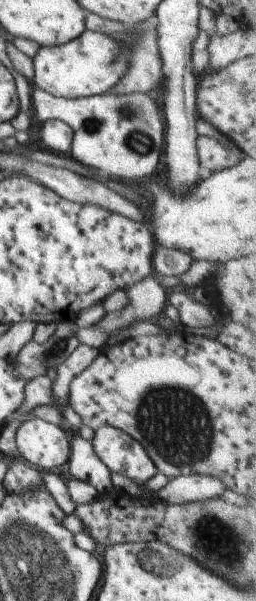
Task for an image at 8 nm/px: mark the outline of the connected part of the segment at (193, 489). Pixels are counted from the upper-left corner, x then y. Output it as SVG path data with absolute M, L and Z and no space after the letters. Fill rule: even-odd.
M186 474L171 478L156 498L164 504L183 504L186 502L208 501L222 495L228 487L212 475Z

